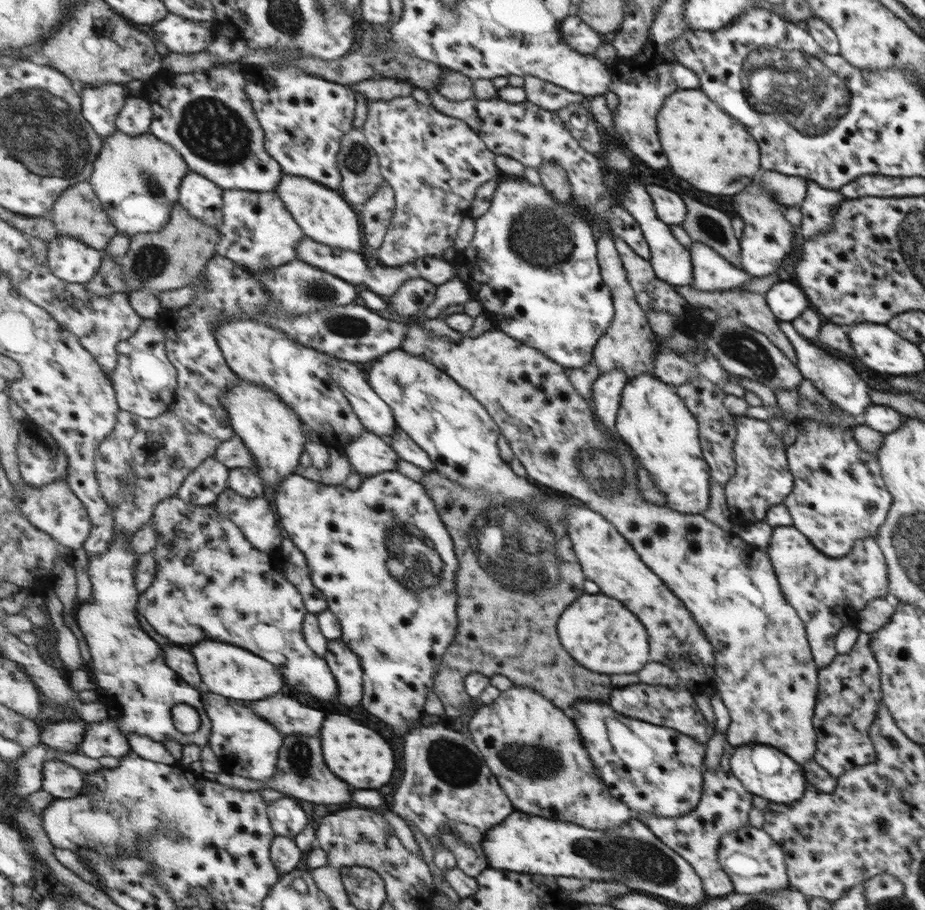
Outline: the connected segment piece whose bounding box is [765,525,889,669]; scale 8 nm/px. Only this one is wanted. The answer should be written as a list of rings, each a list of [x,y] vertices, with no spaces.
[[[783,525],[772,528],[765,551],[769,554],[770,563],[777,574],[783,595],[805,625],[806,640],[810,642],[815,665],[819,665],[819,669],[827,667],[827,664],[837,656],[834,639],[839,630],[849,625],[857,627],[859,612],[863,611],[871,599],[887,598],[886,588],[889,587],[889,575],[887,575],[887,564],[881,549],[873,537],[867,537],[855,542],[853,550],[845,556],[828,557],[825,553],[819,552],[798,529],[791,525]]]

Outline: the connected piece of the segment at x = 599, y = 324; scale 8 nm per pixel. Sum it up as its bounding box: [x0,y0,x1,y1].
[295,178,614,368]

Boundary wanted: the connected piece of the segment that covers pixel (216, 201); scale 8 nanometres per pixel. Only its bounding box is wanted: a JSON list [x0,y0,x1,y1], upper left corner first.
[178,171,225,231]

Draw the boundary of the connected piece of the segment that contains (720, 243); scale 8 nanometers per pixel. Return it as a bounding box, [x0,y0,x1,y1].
[679,196,740,269]

